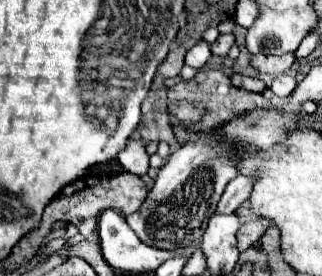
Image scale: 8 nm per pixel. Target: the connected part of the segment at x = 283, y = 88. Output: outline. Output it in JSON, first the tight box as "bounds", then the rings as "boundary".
{"bounds":[270,73,296,97],"boundary":[[[286,73],[274,77],[274,81],[272,81],[272,85],[270,85],[272,93],[278,95],[278,97],[288,97],[288,95],[292,95],[294,87],[296,87],[296,79],[294,79],[292,75],[286,75]]]}

